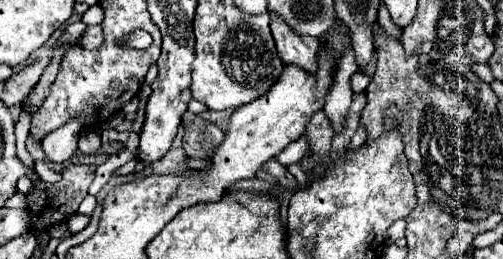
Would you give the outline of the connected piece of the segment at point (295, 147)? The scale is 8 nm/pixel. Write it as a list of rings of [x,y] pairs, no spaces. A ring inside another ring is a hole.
[[[298,138],[296,142],[292,142],[286,150],[282,150],[276,158],[282,162],[282,166],[290,166],[290,164],[296,164],[300,156],[304,156],[308,150],[308,144],[304,138]]]

